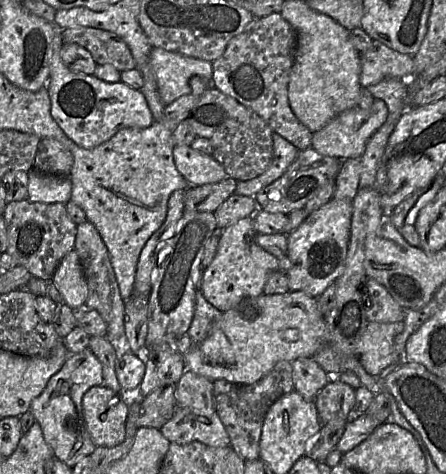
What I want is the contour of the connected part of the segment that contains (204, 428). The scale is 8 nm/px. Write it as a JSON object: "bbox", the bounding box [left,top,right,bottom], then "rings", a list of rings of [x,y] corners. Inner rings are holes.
{"bbox":[160,369,230,447],"rings":[[[187,369],[177,383],[175,399],[175,412],[160,428],[160,432],[170,443],[201,442],[211,447],[229,446],[230,438],[214,405],[213,381]]]}

